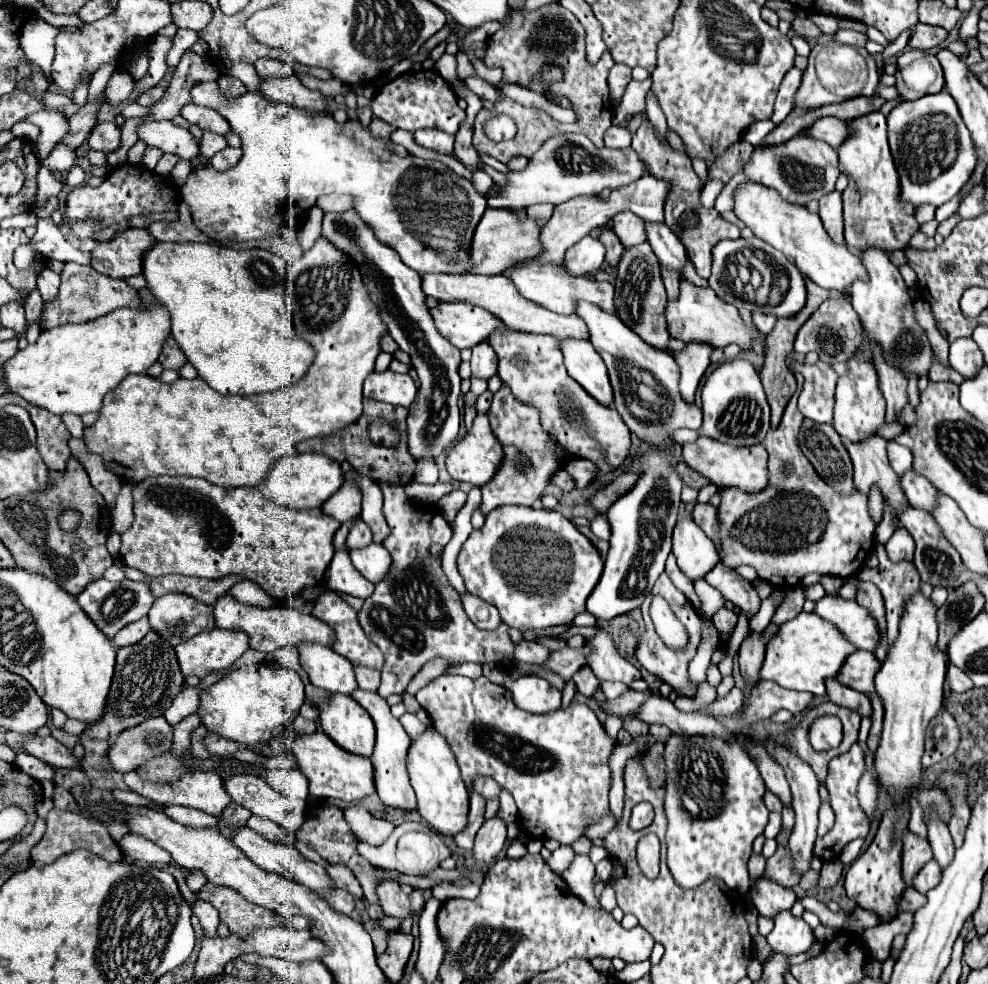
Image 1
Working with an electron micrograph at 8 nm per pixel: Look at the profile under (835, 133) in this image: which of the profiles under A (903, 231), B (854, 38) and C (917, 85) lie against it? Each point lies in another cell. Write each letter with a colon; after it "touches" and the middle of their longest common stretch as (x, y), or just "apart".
A: touches (847, 136)
B: apart
C: apart

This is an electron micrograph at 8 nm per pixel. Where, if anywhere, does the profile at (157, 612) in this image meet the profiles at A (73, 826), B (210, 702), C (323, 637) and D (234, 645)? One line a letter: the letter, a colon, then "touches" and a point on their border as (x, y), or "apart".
A: apart
B: apart
C: touches (213, 616)
D: touches (195, 635)

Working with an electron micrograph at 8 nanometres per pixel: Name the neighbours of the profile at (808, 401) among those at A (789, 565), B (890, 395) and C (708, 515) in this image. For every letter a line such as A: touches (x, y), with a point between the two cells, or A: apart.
A: touches (797, 405)
B: apart
C: apart

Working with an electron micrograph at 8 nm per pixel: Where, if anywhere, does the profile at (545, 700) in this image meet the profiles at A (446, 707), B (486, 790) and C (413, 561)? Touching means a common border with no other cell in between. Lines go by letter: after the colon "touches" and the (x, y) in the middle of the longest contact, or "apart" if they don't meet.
A: touches (520, 707)
B: apart
C: touches (530, 673)

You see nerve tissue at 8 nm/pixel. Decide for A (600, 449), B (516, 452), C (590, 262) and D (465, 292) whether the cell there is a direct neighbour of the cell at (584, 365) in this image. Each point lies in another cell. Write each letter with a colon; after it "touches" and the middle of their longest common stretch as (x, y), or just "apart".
A: touches (566, 367)
B: apart
C: apart
D: touches (574, 338)

